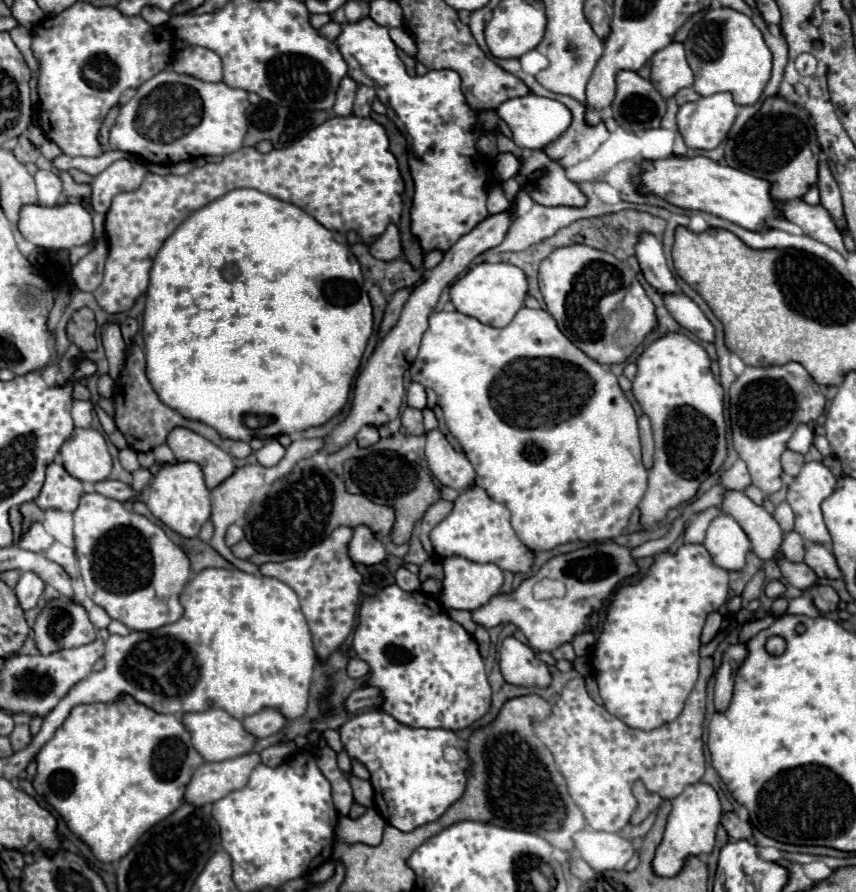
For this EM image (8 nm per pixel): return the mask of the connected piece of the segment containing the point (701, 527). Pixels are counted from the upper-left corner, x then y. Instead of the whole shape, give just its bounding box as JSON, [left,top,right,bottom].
[684,506,722,544]

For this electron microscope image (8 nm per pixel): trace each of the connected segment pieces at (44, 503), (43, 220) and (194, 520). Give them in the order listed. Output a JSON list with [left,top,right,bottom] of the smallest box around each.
[[36,462,84,512],[18,204,92,250],[146,462,210,538]]

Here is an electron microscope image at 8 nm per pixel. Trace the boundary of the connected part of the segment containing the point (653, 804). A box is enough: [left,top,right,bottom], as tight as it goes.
[630,782,662,824]

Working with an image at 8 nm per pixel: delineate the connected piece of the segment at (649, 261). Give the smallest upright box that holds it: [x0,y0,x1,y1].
[636,236,680,294]

